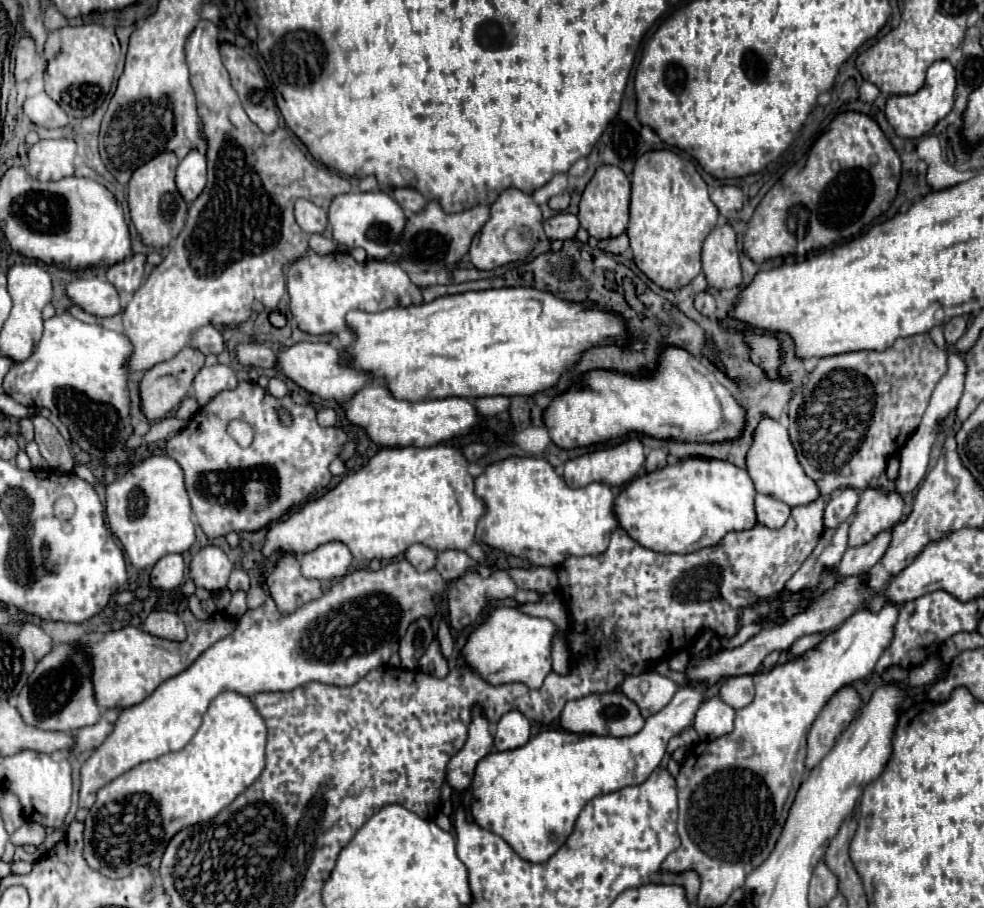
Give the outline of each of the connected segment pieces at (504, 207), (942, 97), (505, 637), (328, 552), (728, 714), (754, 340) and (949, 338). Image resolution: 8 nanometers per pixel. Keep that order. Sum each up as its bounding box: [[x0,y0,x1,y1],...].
[[470,189,542,269],[886,61,956,137],[464,607,566,689],[300,541,352,579],[694,695,734,739],[746,333,780,377],[944,317,966,345]]

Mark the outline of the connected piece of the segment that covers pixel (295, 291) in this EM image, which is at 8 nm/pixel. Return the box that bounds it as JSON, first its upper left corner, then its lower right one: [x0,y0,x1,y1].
[288,249,422,345]

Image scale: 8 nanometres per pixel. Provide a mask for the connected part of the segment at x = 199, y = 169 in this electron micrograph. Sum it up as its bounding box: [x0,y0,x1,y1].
[176,151,206,203]

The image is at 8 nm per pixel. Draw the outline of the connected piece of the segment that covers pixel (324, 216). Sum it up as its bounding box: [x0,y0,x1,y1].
[294,199,328,235]

